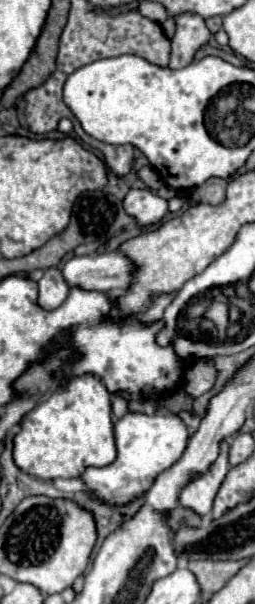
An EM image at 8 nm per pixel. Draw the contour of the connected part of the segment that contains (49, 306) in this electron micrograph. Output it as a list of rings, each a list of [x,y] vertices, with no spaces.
[[[51,267],[45,271],[45,275],[39,281],[39,299],[37,305],[45,311],[57,309],[69,295],[69,285],[65,285],[65,279],[61,277],[61,271]]]

